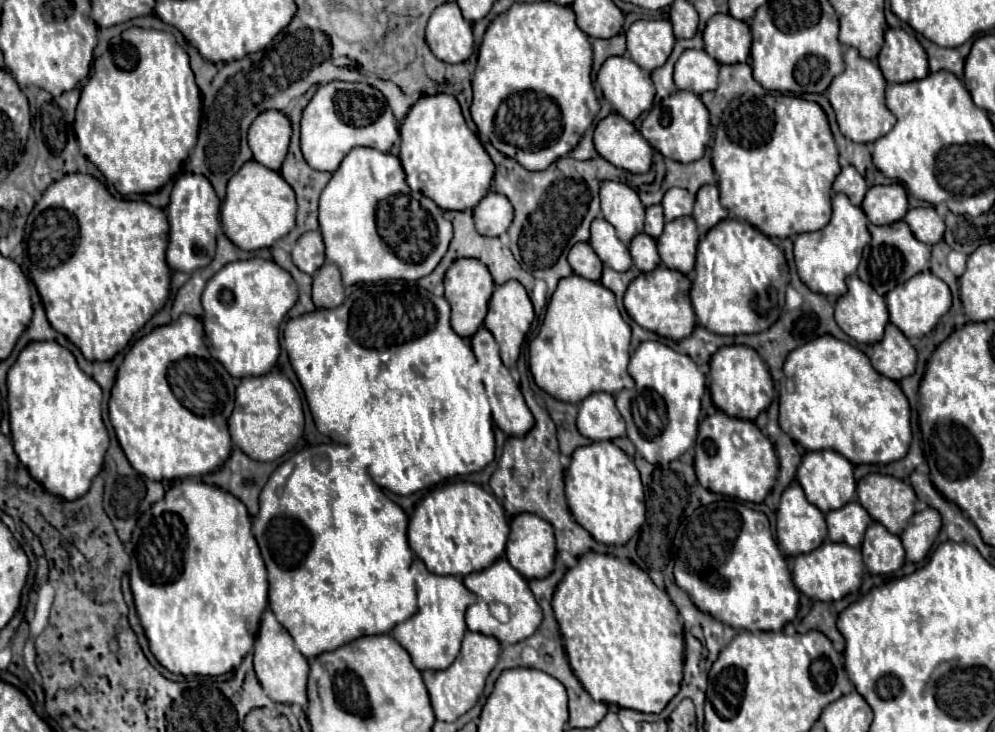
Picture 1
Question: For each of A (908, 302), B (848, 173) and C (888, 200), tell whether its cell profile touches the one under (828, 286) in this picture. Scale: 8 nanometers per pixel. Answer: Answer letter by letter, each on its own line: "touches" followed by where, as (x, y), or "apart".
A: apart
B: touches (847, 198)
C: touches (864, 213)

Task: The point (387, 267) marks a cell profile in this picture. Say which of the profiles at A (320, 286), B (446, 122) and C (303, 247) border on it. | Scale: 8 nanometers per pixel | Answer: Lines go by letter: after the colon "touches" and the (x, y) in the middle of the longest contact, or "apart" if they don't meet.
A: touches (339, 271)
B: touches (404, 174)
C: touches (323, 244)

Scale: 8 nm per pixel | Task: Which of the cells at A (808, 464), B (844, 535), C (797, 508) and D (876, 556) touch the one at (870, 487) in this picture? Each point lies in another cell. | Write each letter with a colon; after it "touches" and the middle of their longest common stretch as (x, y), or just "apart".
A: touches (856, 490)
B: touches (865, 509)
C: apart
D: touches (886, 528)

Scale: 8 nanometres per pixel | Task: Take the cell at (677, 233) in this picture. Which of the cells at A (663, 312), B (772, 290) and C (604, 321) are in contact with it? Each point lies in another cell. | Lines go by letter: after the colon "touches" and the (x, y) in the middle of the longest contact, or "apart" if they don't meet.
A: touches (675, 270)
B: touches (695, 255)
C: apart

